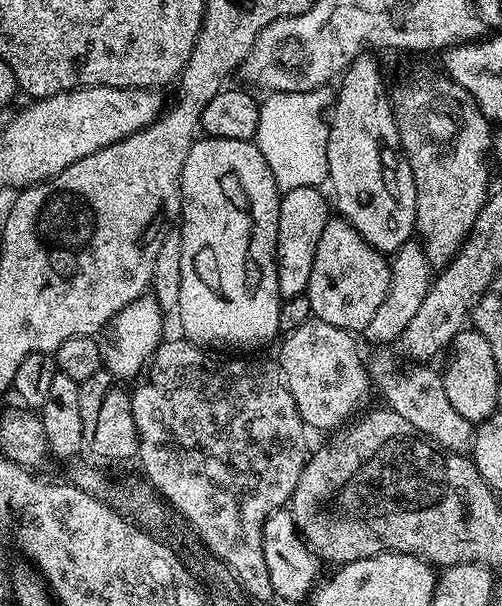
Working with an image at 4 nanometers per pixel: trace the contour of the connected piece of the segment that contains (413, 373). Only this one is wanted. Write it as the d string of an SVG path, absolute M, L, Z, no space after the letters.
M415 363L408 373L383 373L379 377L379 389L383 392L386 408L397 411L401 419L413 423L417 431L421 431L429 440L434 441L440 449L449 453L466 454L473 440L473 424L465 419L456 408L449 403L445 395L442 376L431 370L427 363Z

